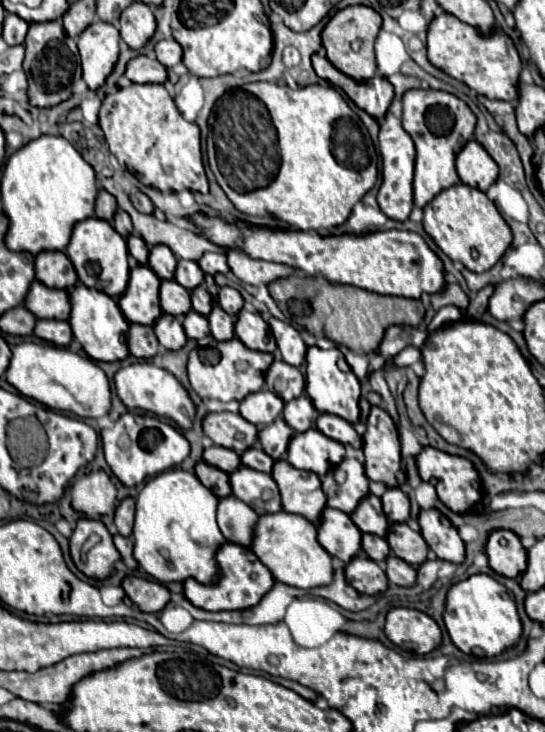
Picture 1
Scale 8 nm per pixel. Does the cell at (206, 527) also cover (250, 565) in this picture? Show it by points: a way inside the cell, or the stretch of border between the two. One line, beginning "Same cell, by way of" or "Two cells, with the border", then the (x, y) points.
Two cells, with the border (212, 585), (219, 580), (219, 564), (217, 563), (216, 556), (219, 552), (219, 549), (221, 549), (221, 547), (225, 545), (226, 542)

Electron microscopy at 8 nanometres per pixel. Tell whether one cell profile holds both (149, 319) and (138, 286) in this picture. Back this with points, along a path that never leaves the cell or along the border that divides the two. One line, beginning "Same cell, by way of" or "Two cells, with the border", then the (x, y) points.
Same cell, by way of (143, 303)

